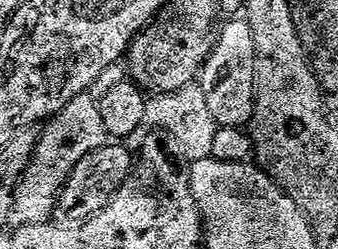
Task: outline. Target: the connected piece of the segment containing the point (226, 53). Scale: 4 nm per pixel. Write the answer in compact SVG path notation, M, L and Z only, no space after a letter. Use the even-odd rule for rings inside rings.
M236 16L233 22L219 27L218 37L212 47L212 55L204 62L198 83L206 94L207 107L220 128L244 128L251 123L256 107L256 53L254 52L254 32L243 17Z

